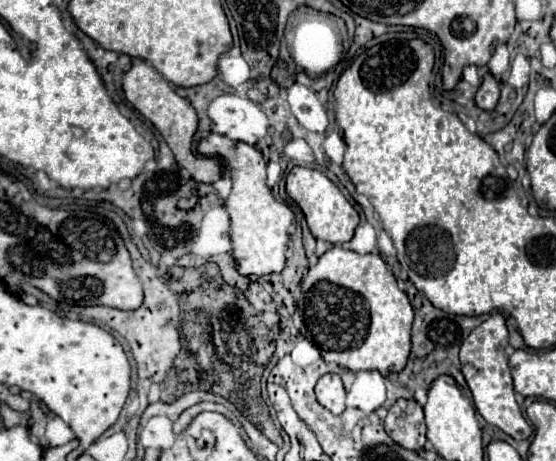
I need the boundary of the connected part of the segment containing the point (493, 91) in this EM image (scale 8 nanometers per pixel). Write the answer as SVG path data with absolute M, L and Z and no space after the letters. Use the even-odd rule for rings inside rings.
M488 72L488 74L484 74L482 86L476 92L476 106L480 110L494 110L498 98L500 98L500 86L494 80L494 76Z

